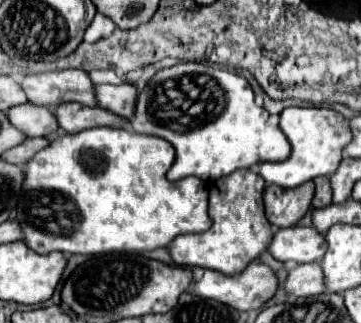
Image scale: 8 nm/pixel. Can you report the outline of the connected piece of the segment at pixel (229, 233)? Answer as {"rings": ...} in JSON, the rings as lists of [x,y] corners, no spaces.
{"rings":[[[239,169],[211,183],[209,187],[209,217],[211,227],[203,233],[179,235],[169,245],[171,259],[183,267],[205,267],[225,275],[243,271],[247,263],[255,261],[271,241],[271,225],[263,211],[263,179],[253,169]]]}

